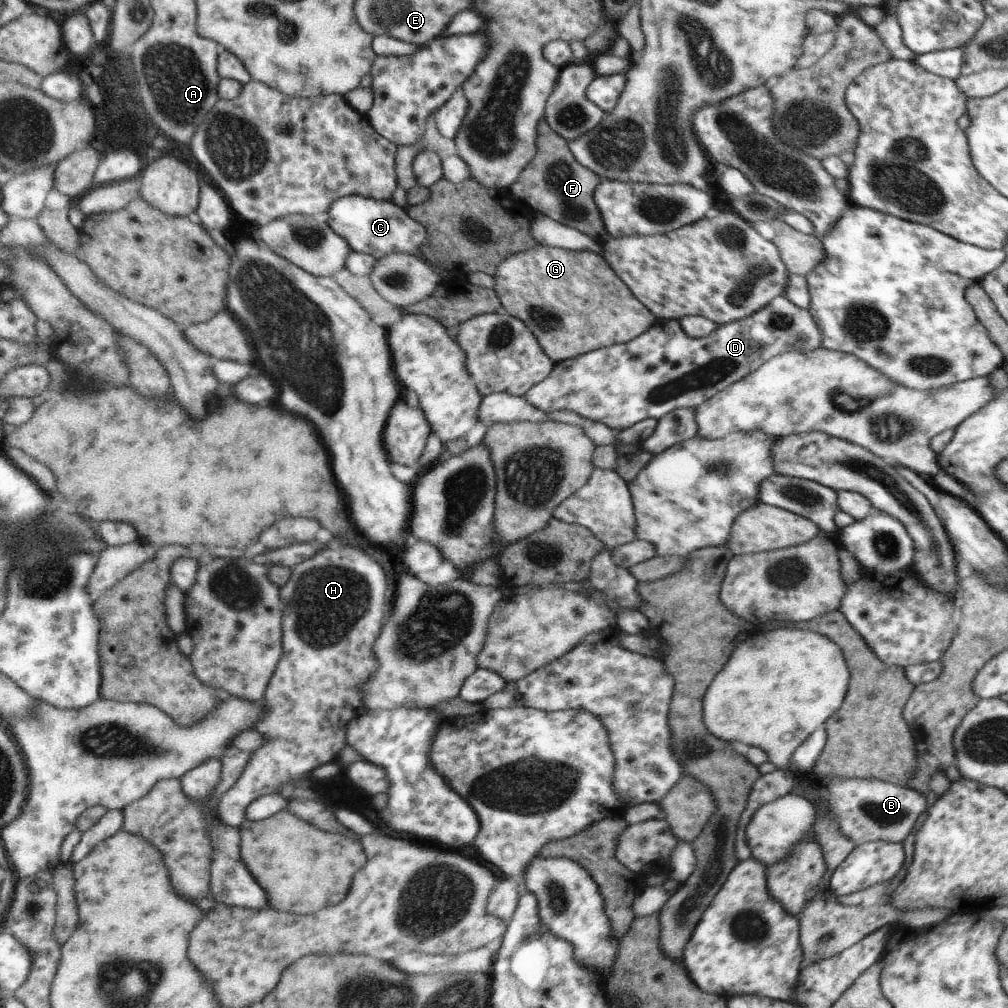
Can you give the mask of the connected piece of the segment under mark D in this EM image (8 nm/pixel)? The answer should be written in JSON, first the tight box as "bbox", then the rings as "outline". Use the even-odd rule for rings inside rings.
{"bbox":[524,294,822,432],"outline":[[[782,294],[778,295],[778,300],[774,300],[774,304],[766,304],[766,308],[762,307],[741,321],[717,325],[712,334],[699,339],[690,337],[677,320],[658,320],[636,339],[599,348],[594,352],[585,352],[573,359],[557,363],[553,372],[532,387],[524,398],[545,413],[564,408],[576,412],[586,420],[605,424],[614,432],[624,431],[625,428],[633,427],[644,419],[658,420],[678,409],[695,409],[737,380],[744,379],[776,355],[792,350],[814,351],[820,346],[822,330],[816,318],[808,309],[796,306]]]}

